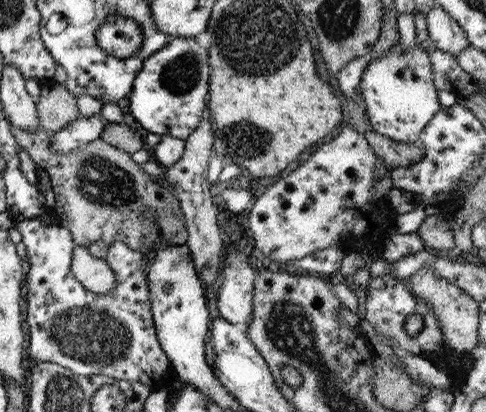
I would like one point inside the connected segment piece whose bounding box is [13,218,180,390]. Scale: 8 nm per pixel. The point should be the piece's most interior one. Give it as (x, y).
(112, 334)

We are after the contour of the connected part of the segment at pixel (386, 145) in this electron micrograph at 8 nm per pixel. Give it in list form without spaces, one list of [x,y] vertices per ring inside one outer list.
[[[372,129],[364,133],[364,138],[373,150],[373,154],[381,160],[385,160],[385,167],[391,170],[395,168],[411,166],[417,160],[423,158],[423,147],[419,144],[407,144],[407,142],[395,142]]]

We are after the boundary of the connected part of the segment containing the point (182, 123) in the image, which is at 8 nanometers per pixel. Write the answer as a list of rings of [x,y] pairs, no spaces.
[[[171,37],[170,42],[145,59],[128,92],[131,116],[147,133],[185,140],[197,127],[206,108],[208,54],[193,38]]]

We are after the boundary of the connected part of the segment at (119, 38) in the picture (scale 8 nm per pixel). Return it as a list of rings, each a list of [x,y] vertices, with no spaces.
[[[106,16],[104,24],[97,27],[93,37],[97,47],[108,56],[123,59],[134,56],[144,40],[141,26],[124,16]]]

